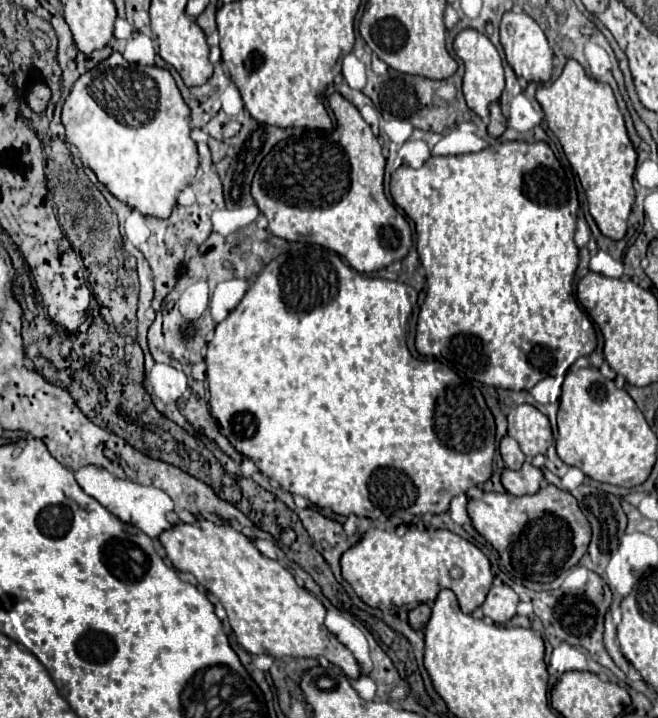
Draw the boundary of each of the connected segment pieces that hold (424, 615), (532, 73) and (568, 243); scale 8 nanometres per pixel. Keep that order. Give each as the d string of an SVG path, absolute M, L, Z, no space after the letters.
M424 604L424 606L418 606L418 608L410 610L408 620L410 620L410 626L412 626L414 630L422 630L422 626L430 620L430 606Z
M518 10L506 12L500 22L500 42L504 46L506 60L514 68L518 78L526 78L528 82L530 80L532 82L550 80L550 76L552 76L552 48L534 18L530 18L526 12L518 12Z
M509 141L488 146L478 154L460 154L460 156L432 156L424 162L422 168L414 170L402 164L390 180L390 196L392 200L414 220L416 236L418 236L418 256L420 264L426 270L428 294L424 304L420 306L418 314L418 330L416 330L416 350L422 356L434 356L448 368L456 370L460 378L478 380L482 384L494 388L508 388L508 390L530 390L546 376L564 376L568 368L580 358L588 356L596 348L596 332L586 316L578 308L574 298L572 282L574 272L578 268L578 248L574 244L574 230L576 230L576 216L578 216L578 196L572 196L564 184L564 170L556 160L554 152L546 142Z

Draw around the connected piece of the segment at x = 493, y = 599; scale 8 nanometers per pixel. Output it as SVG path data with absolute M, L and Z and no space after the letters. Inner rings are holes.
M496 578L496 582L492 584L492 588L482 604L482 610L484 610L484 616L492 618L496 624L504 624L516 614L518 602L520 602L518 594Z

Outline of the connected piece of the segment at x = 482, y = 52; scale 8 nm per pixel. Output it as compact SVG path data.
M466 28L460 30L456 40L454 40L454 52L462 58L464 66L466 66L466 74L464 74L464 98L466 104L472 112L476 112L480 118L488 118L488 106L490 102L498 100L502 90L504 90L504 68L502 68L502 58L496 50L496 46L488 40L486 34L474 30L474 28Z

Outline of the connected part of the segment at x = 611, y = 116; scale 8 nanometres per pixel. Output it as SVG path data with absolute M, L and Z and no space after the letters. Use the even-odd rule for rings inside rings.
M568 60L562 74L552 84L538 86L536 100L540 102L540 106L546 114L548 128L558 136L570 166L574 168L580 178L580 184L588 198L588 210L590 210L592 218L596 220L598 228L602 230L604 236L608 236L612 240L620 240L626 234L626 220L628 220L628 214L630 214L634 203L634 168L636 168L638 154L636 154L632 140L628 138L624 118L618 110L612 88L604 82L590 78L580 62Z

